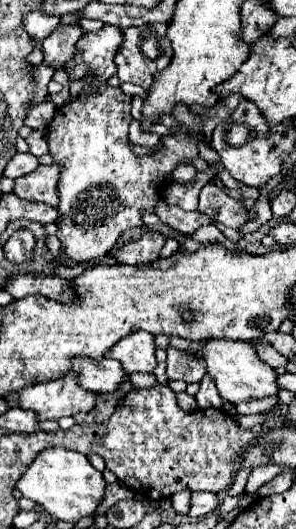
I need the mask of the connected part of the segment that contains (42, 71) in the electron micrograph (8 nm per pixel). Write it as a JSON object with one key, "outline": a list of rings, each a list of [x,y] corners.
{"outline":[[[45,63],[35,65],[35,81],[37,81],[37,91],[35,91],[35,95],[33,95],[35,105],[45,99],[45,95],[47,95],[47,85],[49,85],[53,73],[55,73],[53,67],[49,67],[49,65],[45,65]]]}

